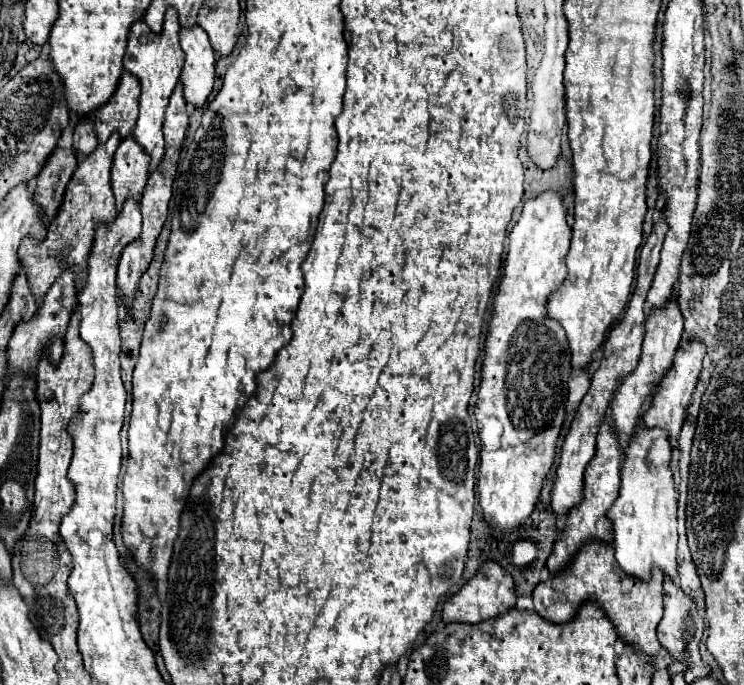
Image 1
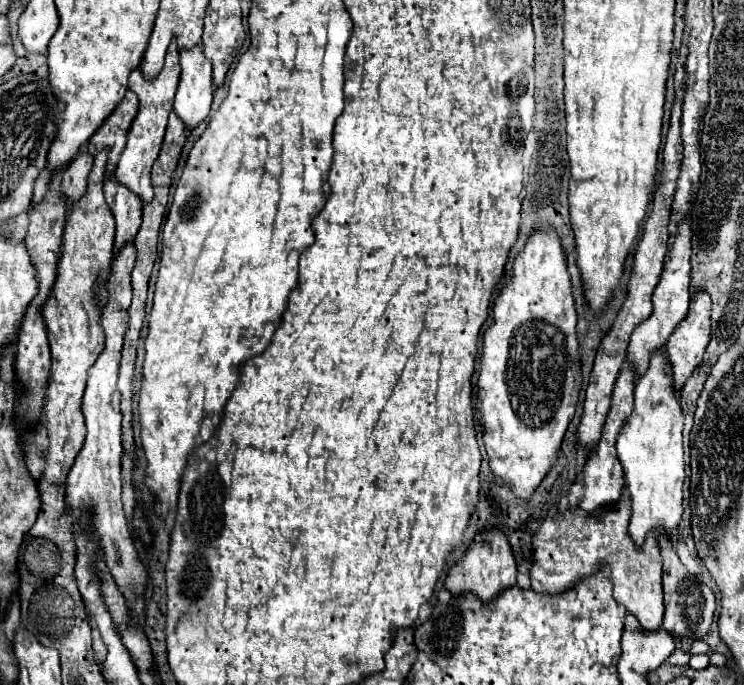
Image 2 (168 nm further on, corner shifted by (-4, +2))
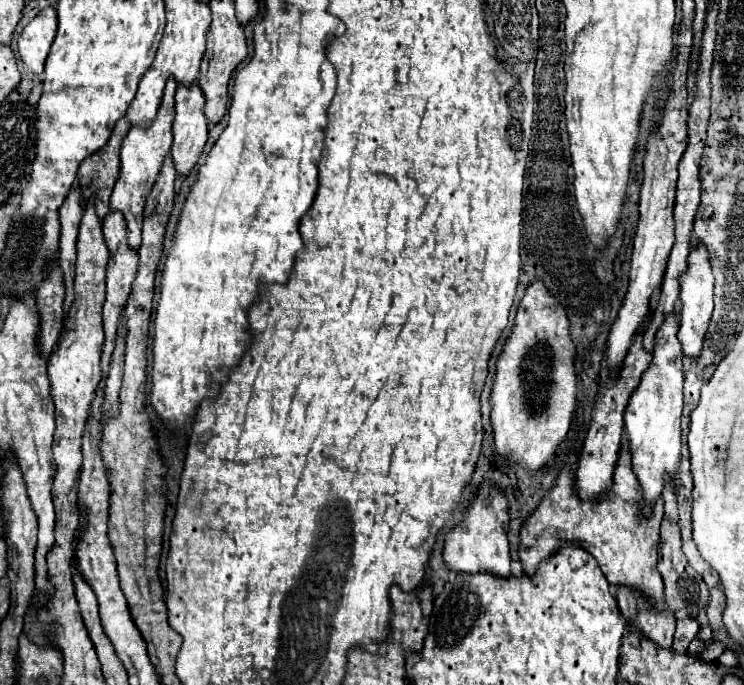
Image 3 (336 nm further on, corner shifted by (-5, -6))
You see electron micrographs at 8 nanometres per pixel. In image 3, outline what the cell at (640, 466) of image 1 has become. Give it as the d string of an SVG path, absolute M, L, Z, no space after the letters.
M672 312L668 320L656 332L654 342L654 360L646 368L640 386L632 392L630 402L624 412L624 432L630 440L632 450L632 468L638 476L644 490L644 508L642 514L650 516L654 502L664 490L664 476L670 474L676 478L680 466L680 416L682 416L682 348L676 336L678 314Z

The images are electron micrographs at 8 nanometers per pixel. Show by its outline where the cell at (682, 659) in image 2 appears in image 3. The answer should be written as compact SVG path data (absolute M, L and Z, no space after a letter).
M682 618L682 620L678 620L672 648L674 648L676 652L684 654L686 648L688 648L688 644L696 638L698 628L700 628L700 622L698 622L698 620L692 620L692 618Z

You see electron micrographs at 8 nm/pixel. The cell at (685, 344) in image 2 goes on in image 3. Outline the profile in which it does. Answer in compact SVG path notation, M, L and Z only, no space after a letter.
M696 244L694 250L690 250L688 254L688 268L686 272L680 276L680 300L682 300L682 312L680 312L680 330L678 330L678 338L682 342L684 354L690 356L692 360L700 354L702 350L702 342L704 342L704 334L712 316L712 288L714 282L708 282L708 250L704 248L704 244Z

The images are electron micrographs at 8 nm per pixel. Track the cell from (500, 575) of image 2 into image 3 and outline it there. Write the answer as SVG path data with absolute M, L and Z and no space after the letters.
M492 486L488 490L492 502L484 506L484 490L476 494L470 508L464 514L464 520L456 524L444 540L444 560L450 570L456 572L492 572L496 576L510 576L510 546L508 546L508 500L502 488Z

